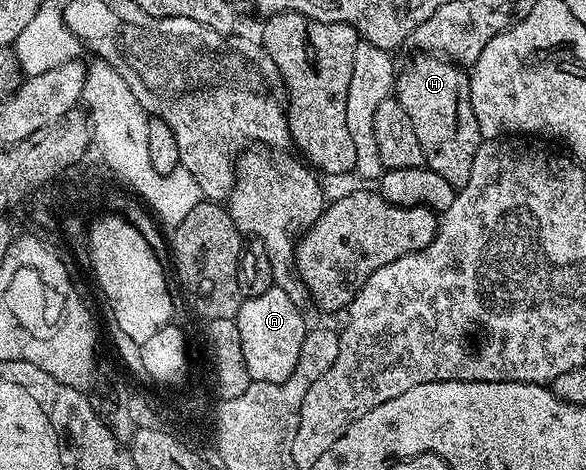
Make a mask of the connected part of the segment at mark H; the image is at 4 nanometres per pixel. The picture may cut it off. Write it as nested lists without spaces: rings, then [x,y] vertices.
[[[425,52],[413,56],[396,78],[398,103],[408,112],[408,120],[412,120],[424,165],[444,176],[448,184],[461,188],[468,184],[468,176],[472,176],[472,160],[484,140],[476,124],[476,112],[472,112],[470,75],[445,56]]]

